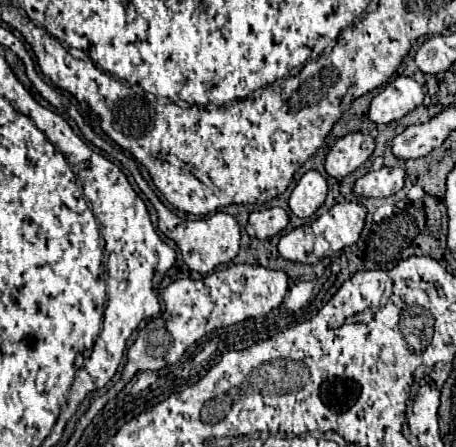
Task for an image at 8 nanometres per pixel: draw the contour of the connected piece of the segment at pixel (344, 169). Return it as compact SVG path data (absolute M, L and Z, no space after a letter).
M351 132L339 138L327 154L325 170L333 178L345 178L363 166L375 150L375 140L369 134Z

